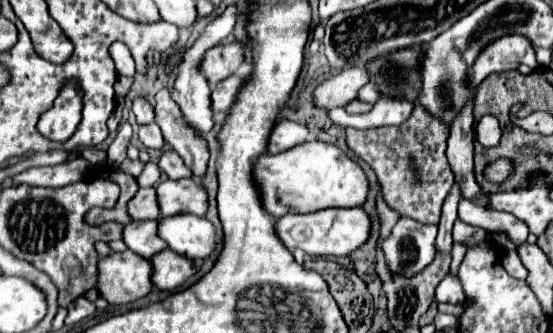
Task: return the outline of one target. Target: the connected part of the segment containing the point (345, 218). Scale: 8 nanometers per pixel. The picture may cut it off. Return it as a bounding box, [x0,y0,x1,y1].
[276,208,372,256]

